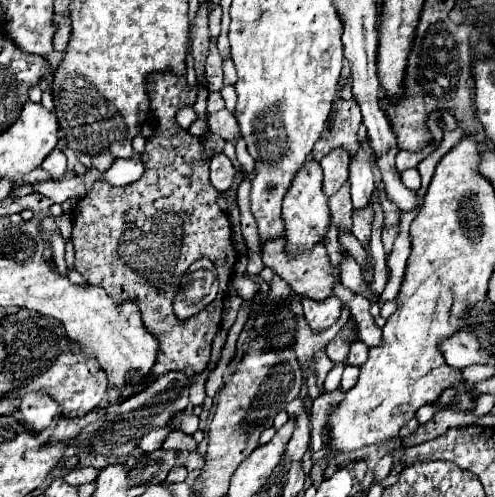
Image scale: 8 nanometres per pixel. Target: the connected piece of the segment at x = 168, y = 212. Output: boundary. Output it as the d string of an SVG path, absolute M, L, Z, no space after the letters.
M151 74L149 98L157 118L157 130L147 140L145 152L141 154L145 174L137 182L121 188L97 180L91 192L81 198L73 210L75 270L81 272L87 282L105 288L117 302L129 298L139 304L143 326L159 342L153 372L149 372L149 376L133 374L129 380L133 388L173 370L183 372L189 382L203 374L211 358L213 338L219 332L225 292L219 292L217 300L201 310L201 320L181 322L173 312L173 300L181 288L181 276L195 260L209 258L219 266L221 288L227 288L233 264L237 262L227 214L219 210L215 202L219 192L209 182L209 162L201 142L175 122L177 108L195 104L197 88L189 88L185 76Z

